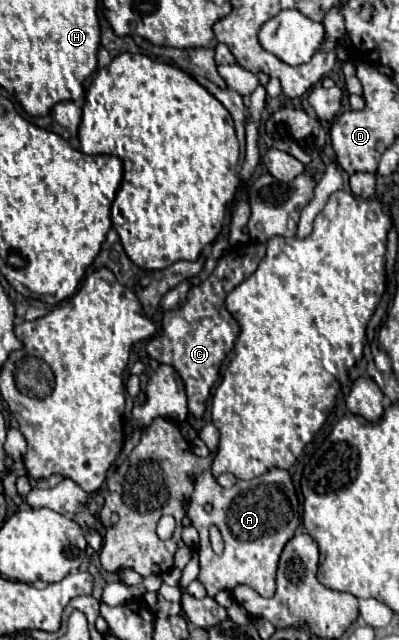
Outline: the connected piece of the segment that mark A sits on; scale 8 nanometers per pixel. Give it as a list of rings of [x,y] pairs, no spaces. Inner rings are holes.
[[[273,468],[267,474],[253,478],[253,480],[237,480],[237,484],[233,488],[223,488],[217,484],[217,478],[213,476],[211,470],[205,470],[203,474],[199,474],[197,482],[195,482],[195,490],[191,494],[191,512],[187,512],[187,516],[191,518],[191,524],[197,528],[201,542],[199,542],[199,564],[201,564],[201,574],[199,580],[205,584],[207,594],[211,598],[215,598],[215,594],[219,590],[233,590],[237,584],[245,584],[249,588],[253,588],[255,592],[259,592],[263,598],[271,598],[275,592],[275,570],[277,570],[277,562],[279,556],[283,552],[283,546],[293,538],[297,526],[299,526],[299,502],[295,496],[295,488],[291,482],[291,476],[287,470],[279,470]],[[211,504],[213,510],[207,512],[205,506]],[[215,524],[225,540],[225,552],[221,556],[217,556],[211,548],[209,542],[209,526]]]

